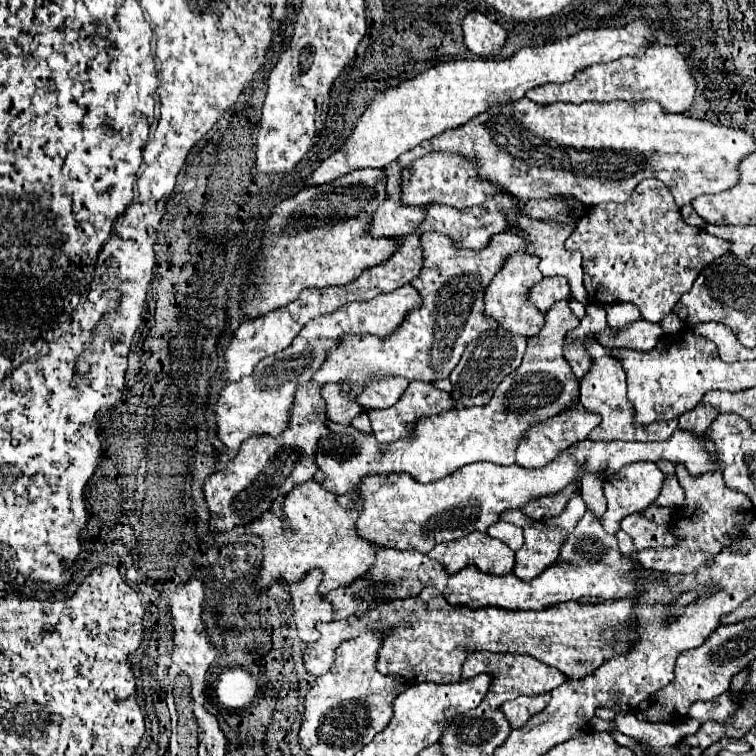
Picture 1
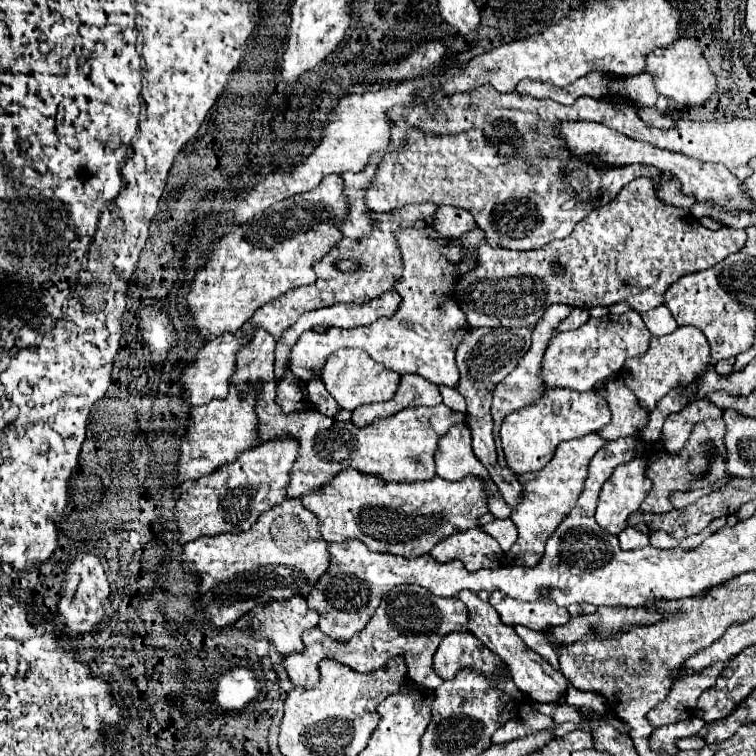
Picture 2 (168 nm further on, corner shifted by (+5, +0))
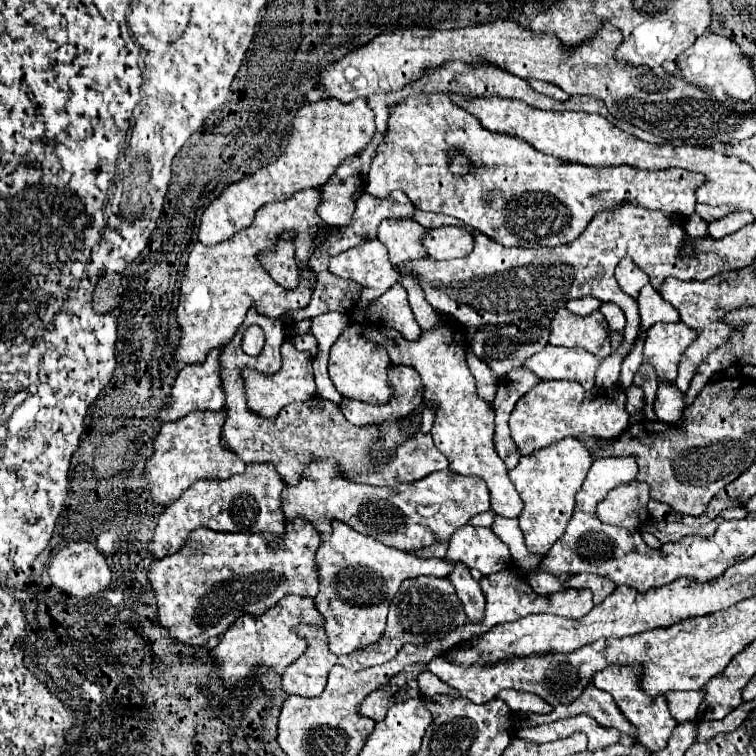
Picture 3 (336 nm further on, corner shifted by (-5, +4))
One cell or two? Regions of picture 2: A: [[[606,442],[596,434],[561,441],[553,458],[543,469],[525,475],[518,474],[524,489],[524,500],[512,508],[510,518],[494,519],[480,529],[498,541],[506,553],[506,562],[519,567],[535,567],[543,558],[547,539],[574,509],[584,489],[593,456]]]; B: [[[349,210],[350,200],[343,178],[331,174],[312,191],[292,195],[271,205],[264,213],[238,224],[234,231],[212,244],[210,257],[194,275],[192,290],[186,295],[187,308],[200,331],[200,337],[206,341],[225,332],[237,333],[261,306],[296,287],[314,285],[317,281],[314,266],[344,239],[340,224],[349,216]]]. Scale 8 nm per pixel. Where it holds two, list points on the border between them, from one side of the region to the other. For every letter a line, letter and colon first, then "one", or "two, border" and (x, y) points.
A: two, border (510, 518), (516, 527), (517, 537), (506, 553)
B: one

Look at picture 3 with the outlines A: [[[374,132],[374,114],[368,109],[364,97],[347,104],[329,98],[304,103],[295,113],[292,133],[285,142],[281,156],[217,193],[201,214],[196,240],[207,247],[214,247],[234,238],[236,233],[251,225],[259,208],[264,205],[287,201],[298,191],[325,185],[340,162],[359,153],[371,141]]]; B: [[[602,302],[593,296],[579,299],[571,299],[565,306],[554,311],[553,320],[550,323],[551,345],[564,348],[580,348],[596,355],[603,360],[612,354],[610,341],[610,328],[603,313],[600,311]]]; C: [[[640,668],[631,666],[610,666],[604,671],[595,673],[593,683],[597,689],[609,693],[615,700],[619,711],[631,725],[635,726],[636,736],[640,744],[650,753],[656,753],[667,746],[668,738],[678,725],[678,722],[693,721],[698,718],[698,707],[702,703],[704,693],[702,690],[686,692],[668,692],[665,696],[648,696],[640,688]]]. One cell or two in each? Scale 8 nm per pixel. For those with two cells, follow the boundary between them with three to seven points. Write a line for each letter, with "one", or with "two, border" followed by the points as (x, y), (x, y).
A: one
B: two, border (563, 306), (574, 314), (579, 315), (599, 310)
C: two, border (665, 696), (667, 710), (677, 722)

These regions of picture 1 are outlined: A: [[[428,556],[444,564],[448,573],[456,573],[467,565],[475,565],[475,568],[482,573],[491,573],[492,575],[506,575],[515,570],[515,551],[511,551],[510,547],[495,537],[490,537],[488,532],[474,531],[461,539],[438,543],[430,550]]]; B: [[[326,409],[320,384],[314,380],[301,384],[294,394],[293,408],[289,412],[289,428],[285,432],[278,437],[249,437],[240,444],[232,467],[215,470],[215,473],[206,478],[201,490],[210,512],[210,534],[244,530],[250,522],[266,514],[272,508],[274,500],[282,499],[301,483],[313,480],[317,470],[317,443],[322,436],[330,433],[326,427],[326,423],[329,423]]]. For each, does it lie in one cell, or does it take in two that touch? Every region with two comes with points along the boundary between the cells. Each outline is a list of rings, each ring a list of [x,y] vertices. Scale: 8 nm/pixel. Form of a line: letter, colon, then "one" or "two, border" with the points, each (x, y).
A: one
B: one

